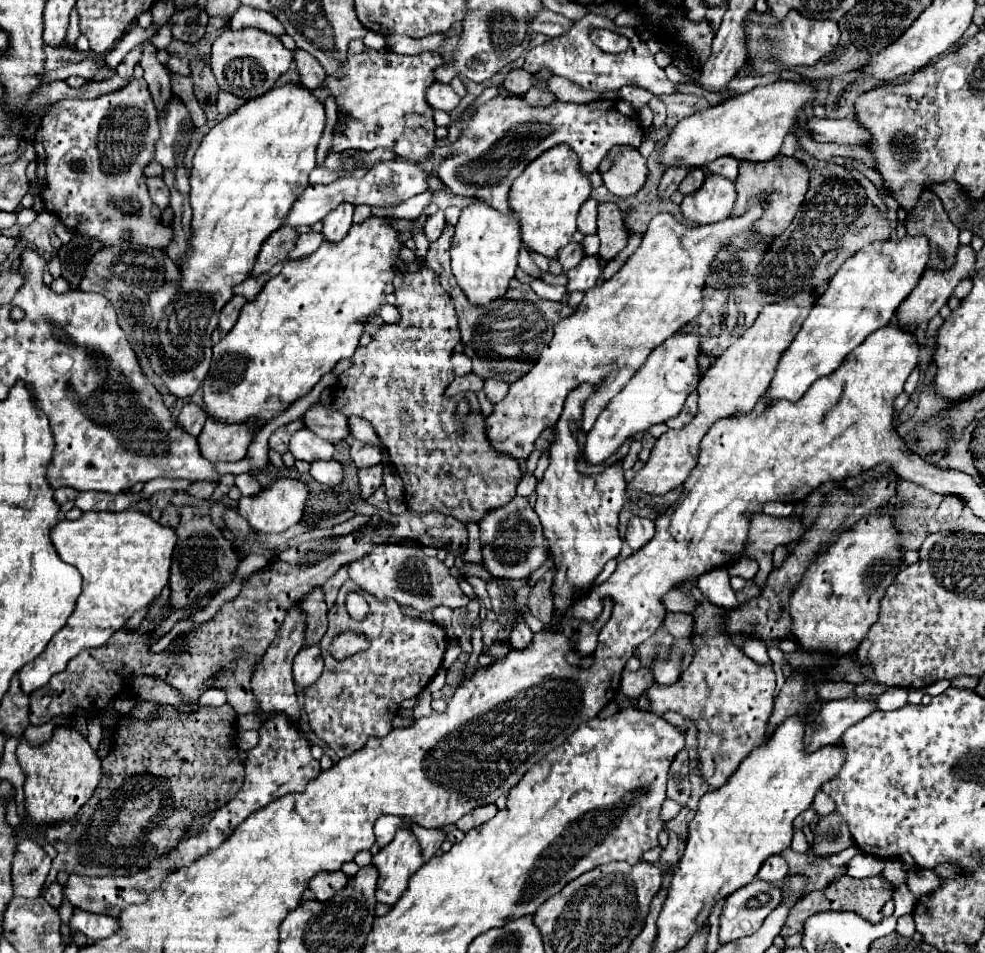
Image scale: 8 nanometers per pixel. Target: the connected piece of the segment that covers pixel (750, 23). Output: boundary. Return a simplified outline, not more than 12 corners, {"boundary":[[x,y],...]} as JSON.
{"boundary":[[751,9],[735,79],[815,65],[839,43],[835,21]]}

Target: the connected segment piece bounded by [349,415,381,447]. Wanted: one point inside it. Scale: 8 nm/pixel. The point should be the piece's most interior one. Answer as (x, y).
(359, 429)

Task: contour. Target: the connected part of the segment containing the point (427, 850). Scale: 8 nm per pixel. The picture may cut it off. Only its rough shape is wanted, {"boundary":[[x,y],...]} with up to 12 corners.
{"boundary":[[413,829],[425,861],[431,859],[445,841],[443,829]]}

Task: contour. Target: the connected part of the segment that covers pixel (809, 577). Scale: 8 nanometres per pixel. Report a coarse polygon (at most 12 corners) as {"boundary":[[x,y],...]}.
{"boundary":[[895,511],[871,513],[807,569],[793,639],[851,655],[901,571]]}

